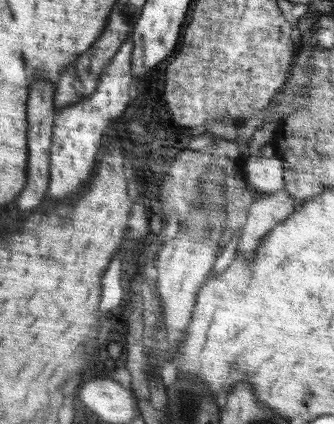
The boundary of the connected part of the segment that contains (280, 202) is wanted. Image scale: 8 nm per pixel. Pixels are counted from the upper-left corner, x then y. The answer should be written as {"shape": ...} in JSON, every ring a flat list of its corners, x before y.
{"shape":[[285,188,274,192,259,194,250,205,237,249,237,254,248,260,252,261,252,255,263,237,298,208,297,202]]}

